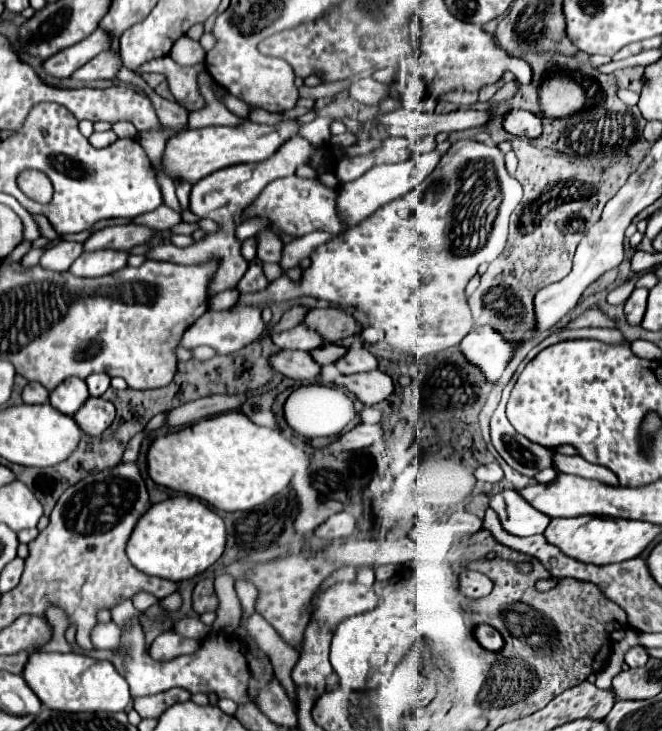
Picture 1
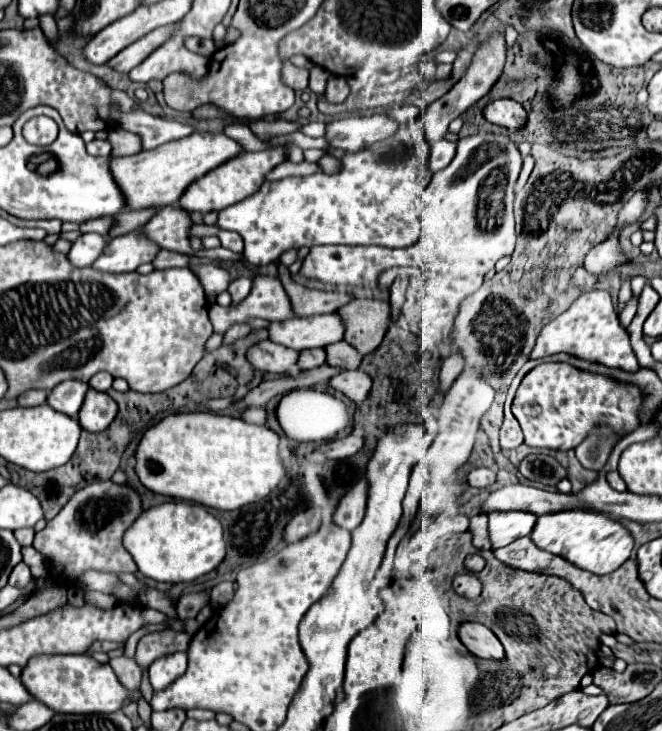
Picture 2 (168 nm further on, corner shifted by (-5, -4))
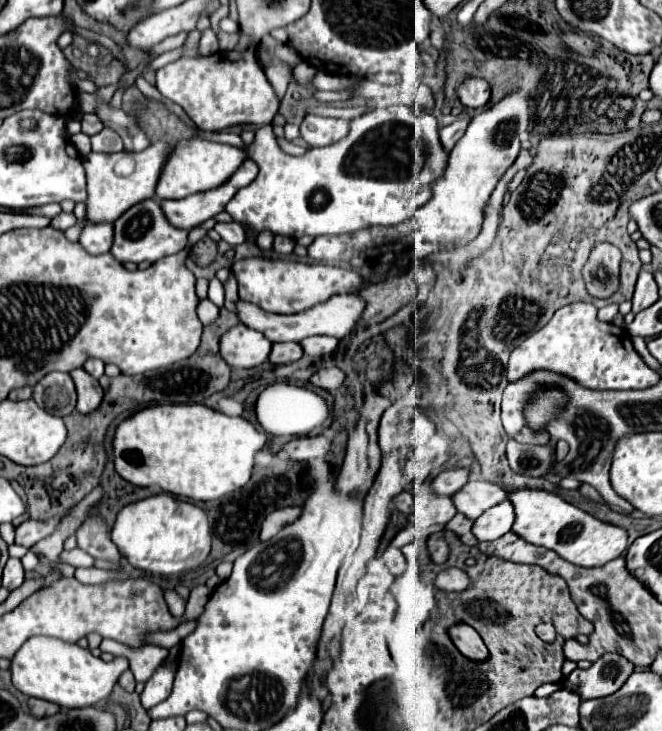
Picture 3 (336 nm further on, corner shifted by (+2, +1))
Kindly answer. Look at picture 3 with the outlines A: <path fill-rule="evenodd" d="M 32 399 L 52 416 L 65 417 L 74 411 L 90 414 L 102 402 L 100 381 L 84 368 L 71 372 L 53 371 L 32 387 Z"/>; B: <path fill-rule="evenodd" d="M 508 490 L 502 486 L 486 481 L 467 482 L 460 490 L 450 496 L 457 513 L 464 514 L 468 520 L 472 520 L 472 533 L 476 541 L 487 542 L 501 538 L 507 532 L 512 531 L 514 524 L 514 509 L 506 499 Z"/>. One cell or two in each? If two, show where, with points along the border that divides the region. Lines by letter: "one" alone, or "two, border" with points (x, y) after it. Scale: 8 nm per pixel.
A: two, border (68, 373), (75, 387), (77, 397), (75, 403), (76, 410)
B: two, border (505, 499), (491, 505), (473, 522)

